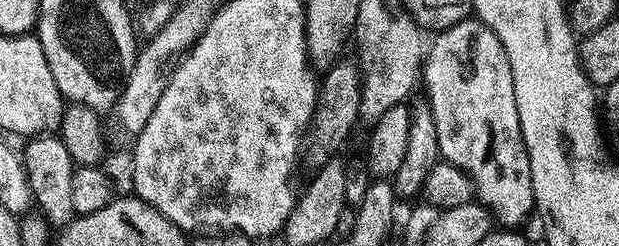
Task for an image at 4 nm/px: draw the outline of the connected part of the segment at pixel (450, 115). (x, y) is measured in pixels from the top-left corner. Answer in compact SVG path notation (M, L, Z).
M464 19L457 22L455 25L450 25L449 28L434 34L435 42L425 53L425 60L422 62L422 72L427 72L427 89L431 92L429 104L431 113L435 116L435 126L437 127L437 139L439 140L439 152L444 162L450 162L464 174L469 175L470 184L475 185L475 193L478 204L485 207L486 212L492 218L496 217L500 221L500 226L503 227L519 227L519 224L526 219L527 216L532 216L533 206L535 203L535 192L531 186L531 159L527 156L526 148L523 144L523 132L519 127L519 103L517 100L517 91L513 87L513 75L511 74L511 63L507 59L507 52L503 50L503 44L497 39L497 35L491 29L487 28L482 21L478 19Z

